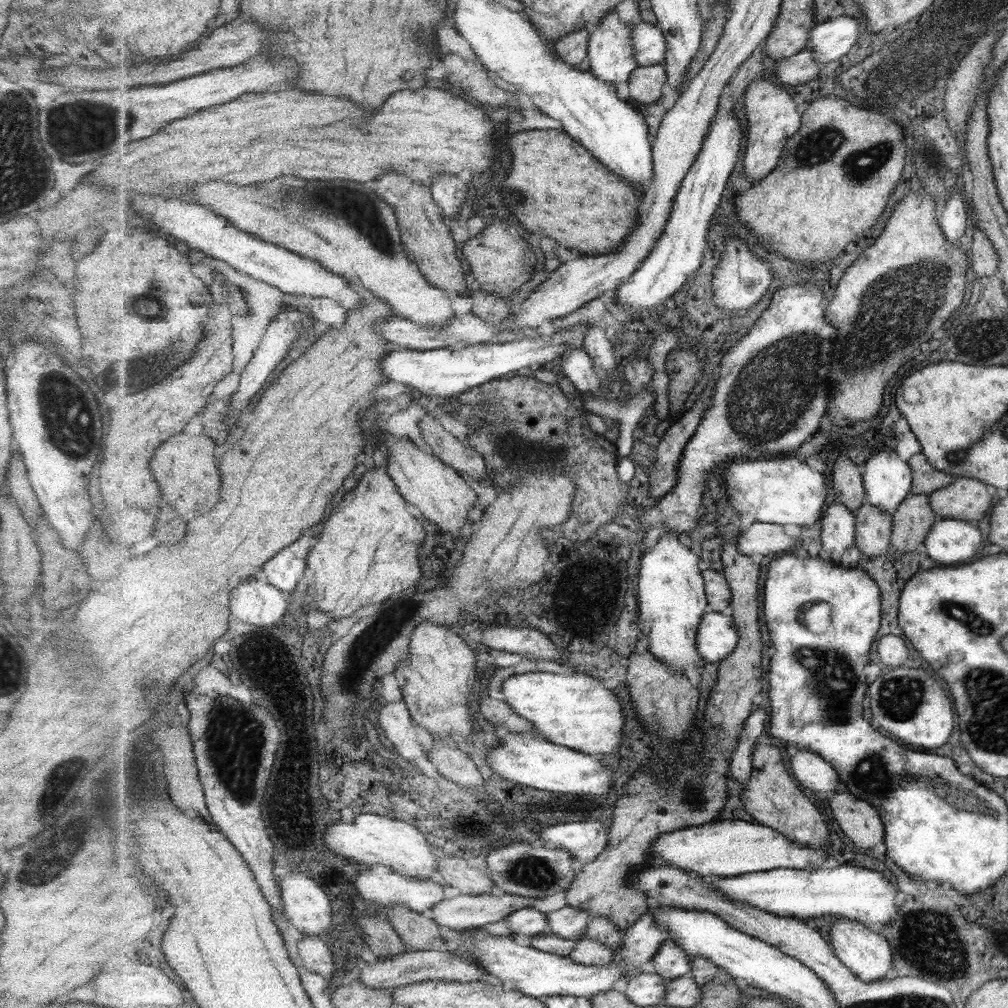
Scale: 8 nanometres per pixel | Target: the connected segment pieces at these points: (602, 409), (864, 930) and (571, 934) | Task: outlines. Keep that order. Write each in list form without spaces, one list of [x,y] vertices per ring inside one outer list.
[[[645,386],[644,390],[633,397],[620,397],[610,400],[603,397],[583,396],[582,402],[587,410],[599,417],[608,417],[618,421],[620,430],[618,436],[614,438],[614,446],[618,449],[620,457],[629,457],[631,450],[635,447],[635,430],[642,422],[644,414],[656,400],[653,389]]]
[[[840,918],[834,924],[826,924],[826,934],[829,934],[829,942],[835,954],[847,965],[861,980],[877,982],[887,979],[889,971],[893,970],[893,950],[885,936],[873,932],[867,925],[861,924],[849,918]]]
[[[557,904],[557,907],[548,914],[549,927],[553,935],[561,938],[580,941],[583,932],[587,930],[587,924],[593,920],[587,910]]]

